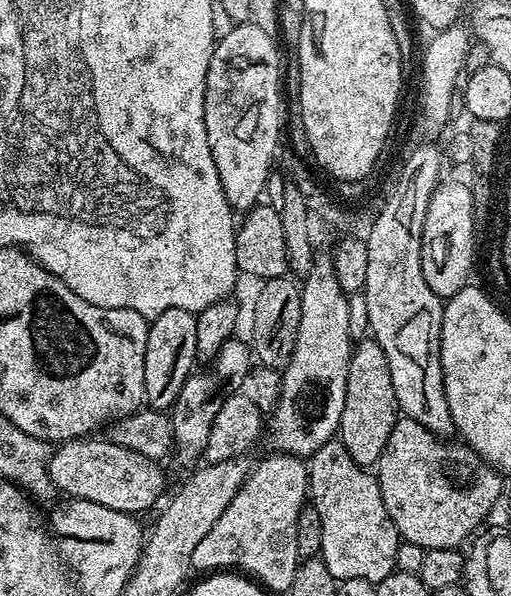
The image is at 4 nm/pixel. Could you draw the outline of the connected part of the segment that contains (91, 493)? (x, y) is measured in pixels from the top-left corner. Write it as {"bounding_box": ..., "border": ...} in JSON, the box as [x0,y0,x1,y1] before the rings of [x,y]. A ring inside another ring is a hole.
{"bounding_box":[48,437,166,517],"border":[[[101,437],[58,442],[49,456],[48,482],[54,483],[69,499],[95,501],[95,505],[107,505],[107,509],[115,509],[125,517],[136,511],[145,511],[148,507],[156,508],[157,498],[166,494],[162,464],[113,443],[109,437],[97,438]]]}

